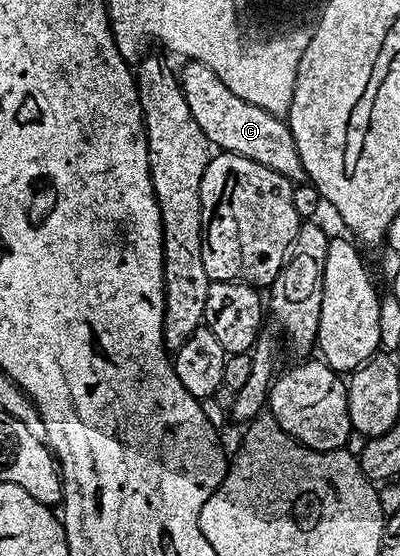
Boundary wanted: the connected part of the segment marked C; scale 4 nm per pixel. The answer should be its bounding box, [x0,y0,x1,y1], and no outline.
[178,62,304,184]

